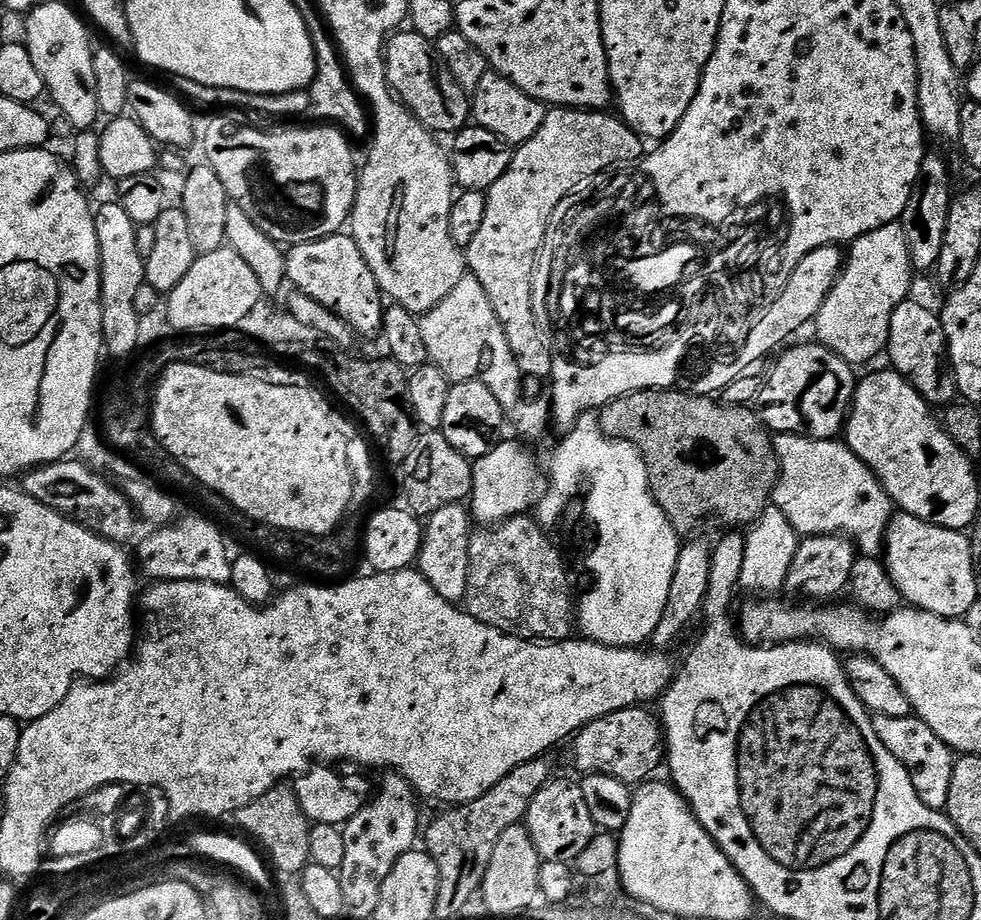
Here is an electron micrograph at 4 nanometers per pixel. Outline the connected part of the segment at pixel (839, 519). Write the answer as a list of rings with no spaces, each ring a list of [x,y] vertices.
[[[783,434],[775,437],[774,443],[776,445],[776,461],[780,464],[780,474],[776,477],[776,490],[774,493],[774,506],[785,515],[789,520],[790,526],[794,531],[799,533],[801,537],[805,536],[847,536],[861,553],[864,552],[868,556],[879,557],[884,546],[884,535],[888,533],[888,523],[892,521],[894,515],[894,505],[892,499],[886,494],[886,490],[881,486],[880,480],[876,475],[870,471],[867,466],[861,462],[858,457],[848,449],[847,443],[841,442],[839,439],[835,440],[811,440],[805,436],[785,436]]]

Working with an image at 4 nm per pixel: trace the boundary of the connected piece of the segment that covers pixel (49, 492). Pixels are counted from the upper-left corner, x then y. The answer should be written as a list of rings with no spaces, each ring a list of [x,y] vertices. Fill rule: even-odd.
[[[65,458],[23,473],[22,490],[38,502],[53,508],[58,514],[92,529],[99,536],[105,536],[115,544],[124,546],[136,532],[136,524],[138,525],[136,509],[111,479],[108,481],[103,478],[99,471],[93,470],[79,459]]]

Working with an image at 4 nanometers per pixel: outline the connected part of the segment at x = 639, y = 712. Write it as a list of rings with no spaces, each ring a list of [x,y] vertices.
[[[644,706],[618,710],[580,729],[570,740],[573,766],[580,774],[606,774],[629,786],[645,783],[651,777],[648,775],[666,760],[664,725],[655,711],[648,711],[652,710]]]

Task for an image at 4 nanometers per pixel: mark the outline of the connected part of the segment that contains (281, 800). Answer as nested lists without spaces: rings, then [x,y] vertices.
[[[288,786],[271,788],[269,792],[262,794],[262,798],[254,798],[254,802],[239,808],[234,814],[234,821],[245,832],[245,837],[253,836],[264,847],[263,855],[268,860],[272,859],[272,864],[278,871],[285,872],[288,878],[292,878],[303,872],[310,862],[312,824],[306,818],[295,791],[291,787],[284,787]]]

